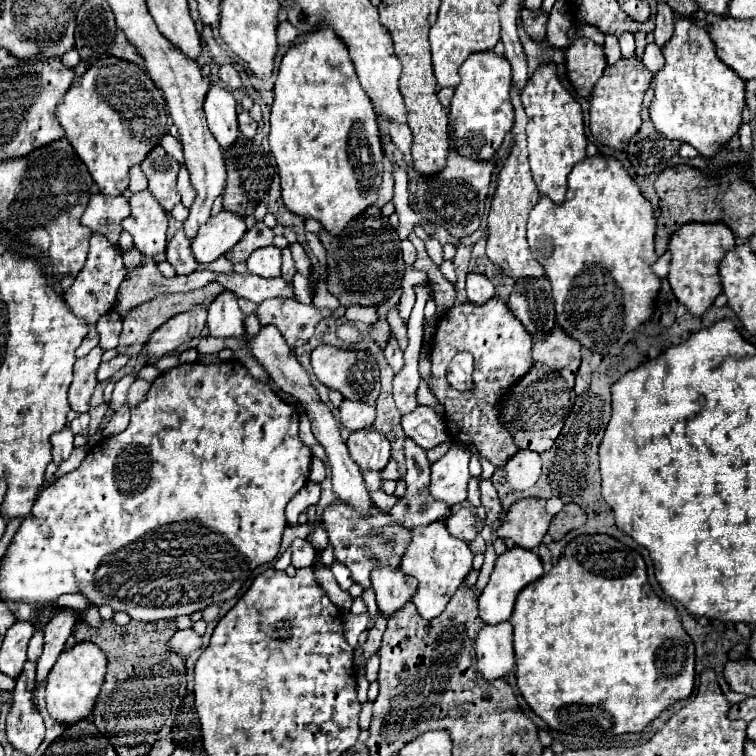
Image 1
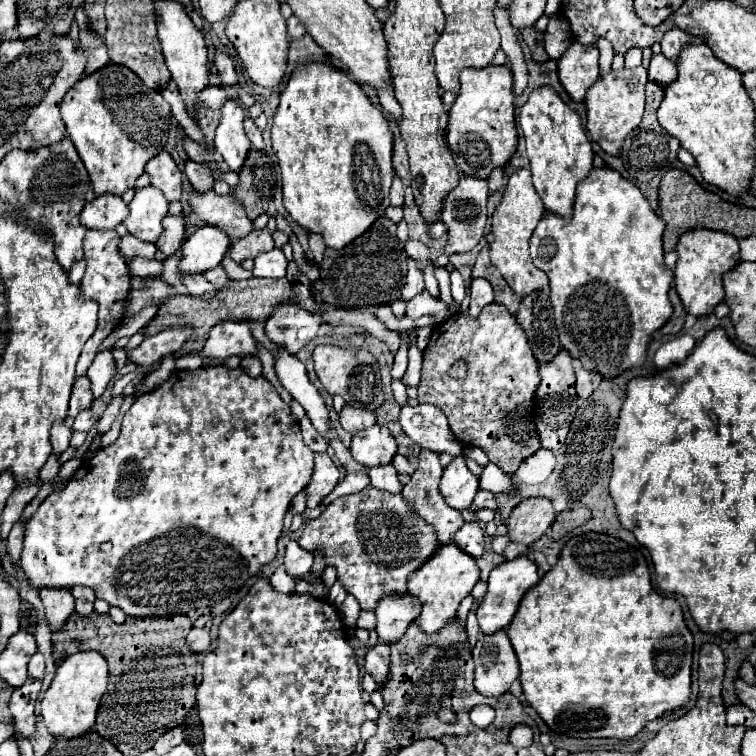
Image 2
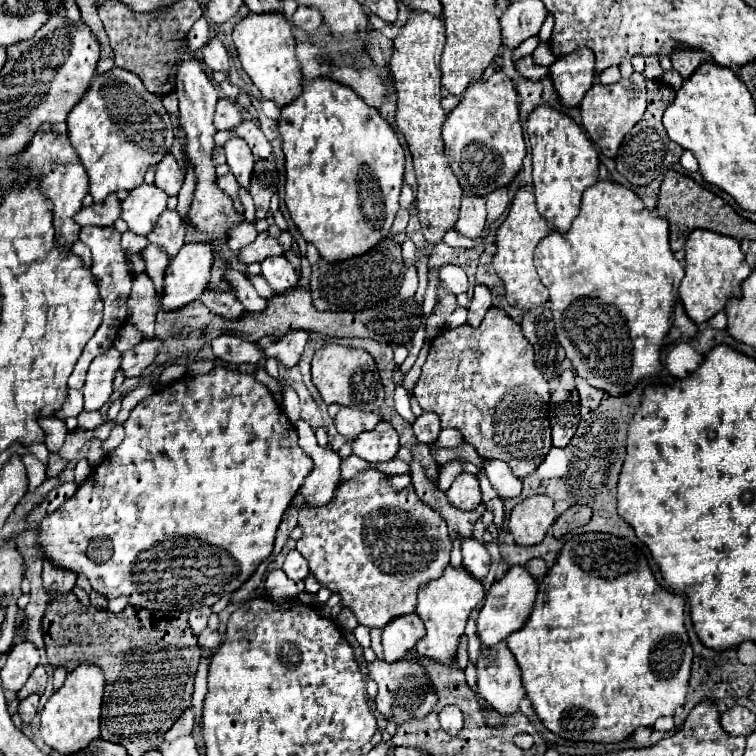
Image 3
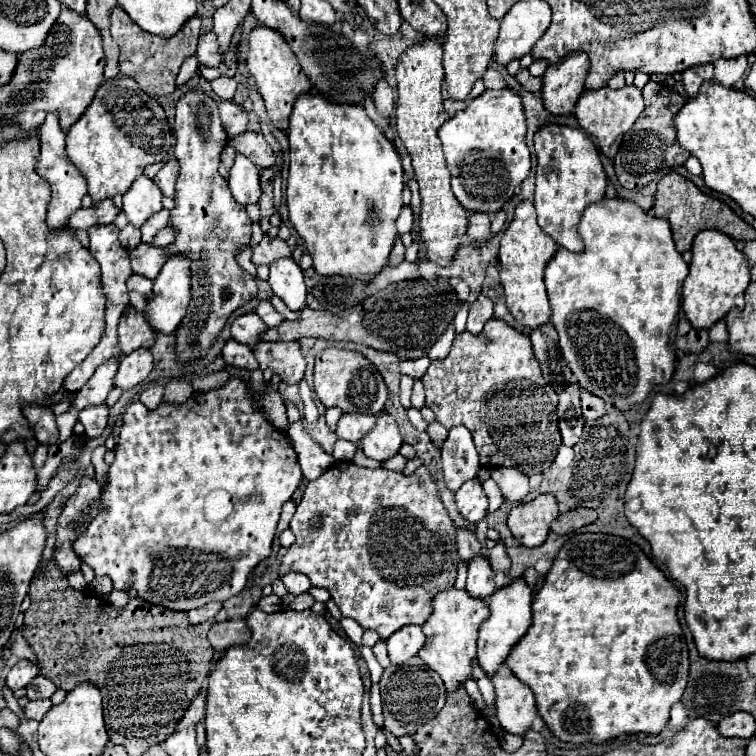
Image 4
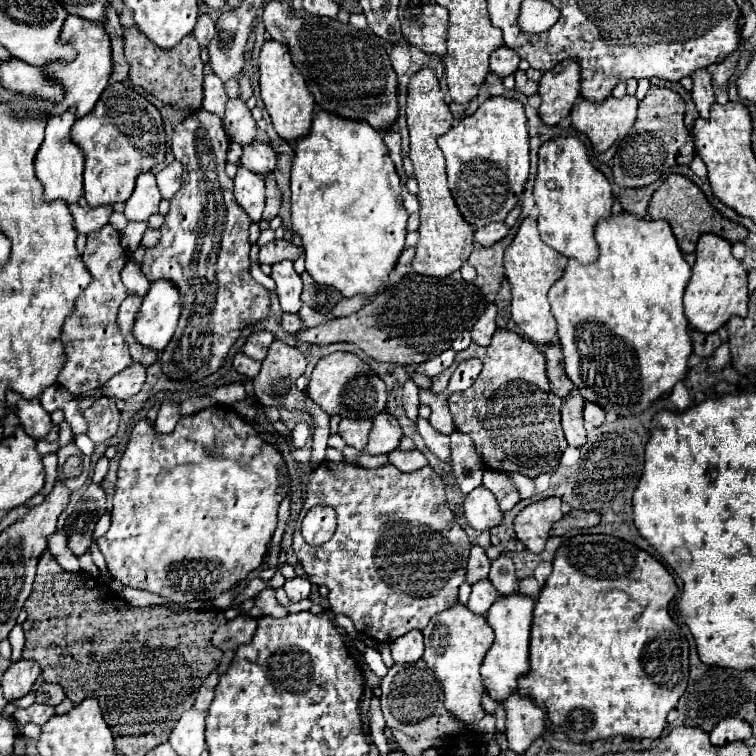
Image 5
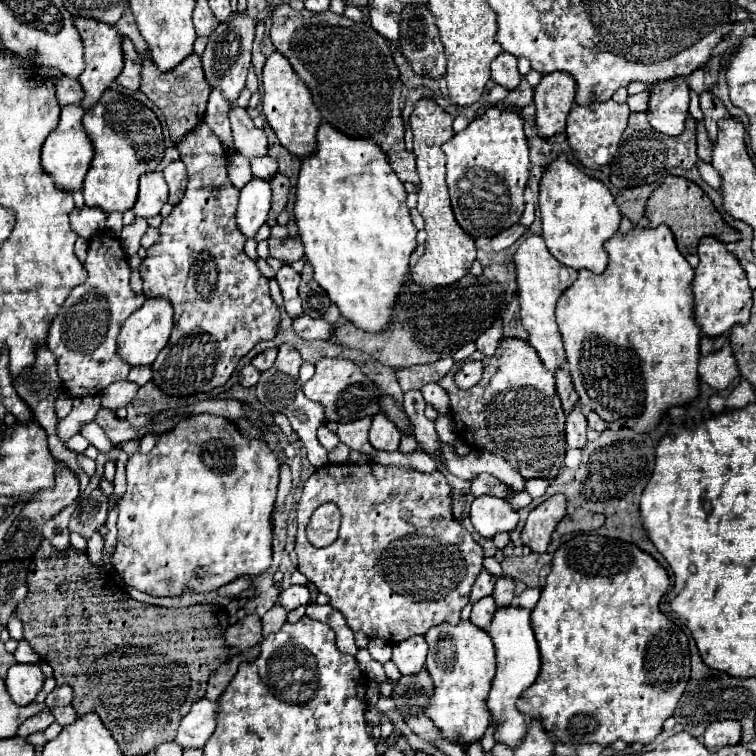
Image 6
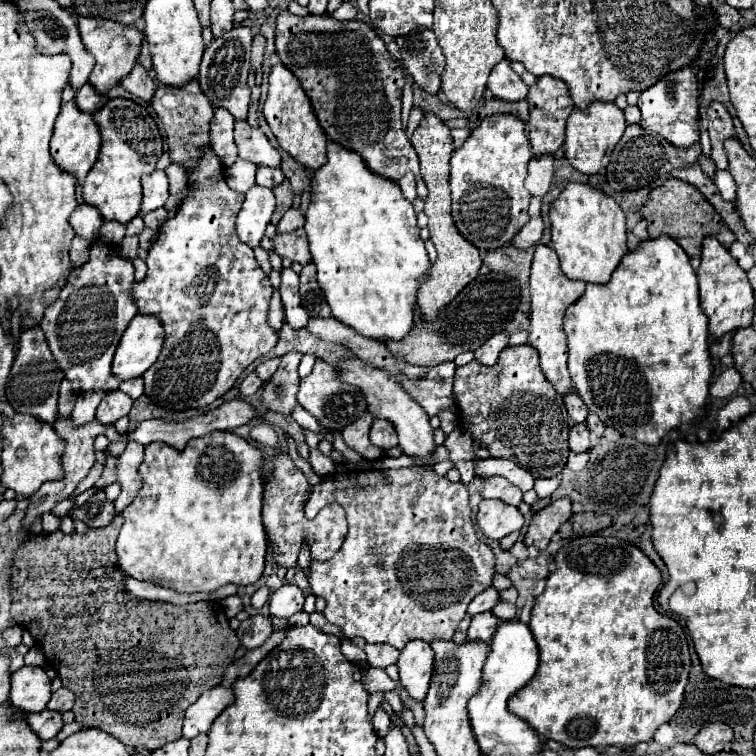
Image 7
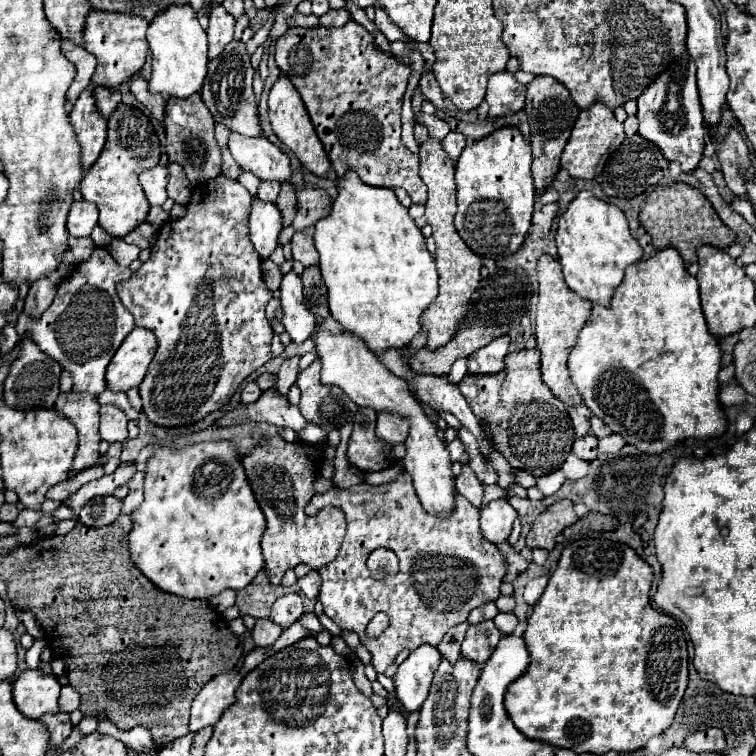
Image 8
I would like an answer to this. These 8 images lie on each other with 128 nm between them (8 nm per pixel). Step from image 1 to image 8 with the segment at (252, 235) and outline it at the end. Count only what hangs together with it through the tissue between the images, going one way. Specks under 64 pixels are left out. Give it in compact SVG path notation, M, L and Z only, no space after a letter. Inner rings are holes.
M304 228L300 232L296 232L290 240L290 246L292 246L292 254L294 254L294 260L302 262L304 266L312 266L312 264L318 264L318 252L314 248L314 242L312 242L312 234L314 234L314 228Z

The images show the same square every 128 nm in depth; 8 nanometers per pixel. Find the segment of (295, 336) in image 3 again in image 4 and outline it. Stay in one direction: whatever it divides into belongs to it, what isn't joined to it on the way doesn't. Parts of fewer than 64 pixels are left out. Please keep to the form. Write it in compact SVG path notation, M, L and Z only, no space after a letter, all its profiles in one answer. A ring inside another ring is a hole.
M258 342L254 348L260 368L272 368L286 384L296 384L302 380L306 370L306 360L300 352L300 344L292 342Z

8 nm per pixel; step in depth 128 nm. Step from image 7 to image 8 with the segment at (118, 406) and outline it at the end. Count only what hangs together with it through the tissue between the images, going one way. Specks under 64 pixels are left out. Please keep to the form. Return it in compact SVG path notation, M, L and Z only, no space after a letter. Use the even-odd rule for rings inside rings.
M118 406L100 408L100 438L102 440L124 442L128 438L126 424L128 424L128 416Z

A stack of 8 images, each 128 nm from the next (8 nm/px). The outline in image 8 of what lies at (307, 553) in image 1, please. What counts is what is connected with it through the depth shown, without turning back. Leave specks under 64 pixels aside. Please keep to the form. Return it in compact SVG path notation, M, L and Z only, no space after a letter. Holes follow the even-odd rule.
M296 592L284 594L282 598L278 598L272 604L272 614L270 620L276 622L282 628L288 628L290 624L294 624L298 618L302 616L302 598Z

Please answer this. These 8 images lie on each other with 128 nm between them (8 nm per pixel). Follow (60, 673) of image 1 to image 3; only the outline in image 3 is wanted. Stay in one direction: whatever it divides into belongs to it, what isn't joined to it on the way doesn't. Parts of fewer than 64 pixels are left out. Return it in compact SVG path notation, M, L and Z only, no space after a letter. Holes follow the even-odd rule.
M80 664L66 674L60 690L56 690L40 712L40 734L42 740L58 750L60 754L72 754L86 748L100 736L100 706L104 694L104 676L96 664Z

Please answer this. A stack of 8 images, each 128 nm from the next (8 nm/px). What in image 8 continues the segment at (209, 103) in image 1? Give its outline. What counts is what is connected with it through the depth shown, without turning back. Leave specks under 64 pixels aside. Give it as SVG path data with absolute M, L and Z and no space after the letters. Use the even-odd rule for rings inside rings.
M254 196L248 216L248 230L256 252L262 258L268 258L278 246L278 232L282 230L282 218L276 204L268 204Z

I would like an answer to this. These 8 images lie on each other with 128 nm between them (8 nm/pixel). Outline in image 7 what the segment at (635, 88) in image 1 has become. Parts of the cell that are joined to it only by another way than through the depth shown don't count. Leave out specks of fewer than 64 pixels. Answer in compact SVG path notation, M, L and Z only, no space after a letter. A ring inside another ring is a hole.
M594 102L586 110L574 110L566 122L564 156L568 162L584 174L598 174L609 163L612 152L624 134L626 120L624 110L614 102Z

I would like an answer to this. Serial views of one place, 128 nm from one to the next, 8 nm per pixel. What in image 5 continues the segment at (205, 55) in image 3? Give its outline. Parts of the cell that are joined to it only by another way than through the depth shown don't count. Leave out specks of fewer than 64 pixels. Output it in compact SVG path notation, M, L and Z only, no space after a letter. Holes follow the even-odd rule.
M206 12L200 14L198 22L196 22L196 28L194 28L194 36L196 36L200 48L208 48L208 44L214 38L214 34L216 34L216 26L214 26L210 14L206 14Z

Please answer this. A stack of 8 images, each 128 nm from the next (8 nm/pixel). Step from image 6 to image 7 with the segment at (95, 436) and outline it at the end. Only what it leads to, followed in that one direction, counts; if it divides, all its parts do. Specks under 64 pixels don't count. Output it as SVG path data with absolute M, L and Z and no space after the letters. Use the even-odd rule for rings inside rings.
M128 442L126 450L116 458L116 470L118 470L118 482L122 486L120 496L114 500L116 512L122 512L122 508L134 500L134 496L140 490L140 474L138 474L138 466L142 462L144 456L144 446L136 444L136 442Z

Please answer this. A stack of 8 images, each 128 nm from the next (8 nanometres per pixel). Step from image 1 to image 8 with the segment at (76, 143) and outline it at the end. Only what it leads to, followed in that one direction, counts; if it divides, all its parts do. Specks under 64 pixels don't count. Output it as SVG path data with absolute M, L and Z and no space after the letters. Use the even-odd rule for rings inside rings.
M120 104L120 108L116 108L116 112L112 112L112 116L108 118L108 140L104 152L100 154L100 160L96 160L92 170L80 182L80 192L84 200L94 202L100 210L98 224L114 238L124 238L130 230L144 222L150 204L144 196L138 176L144 170L154 168L158 160L160 142L146 114L138 108Z

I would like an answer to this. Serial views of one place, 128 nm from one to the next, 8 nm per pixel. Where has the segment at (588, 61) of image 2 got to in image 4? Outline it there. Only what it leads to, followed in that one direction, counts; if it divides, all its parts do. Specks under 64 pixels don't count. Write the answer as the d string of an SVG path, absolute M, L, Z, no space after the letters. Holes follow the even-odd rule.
M576 52L576 54L568 54L564 60L550 64L548 70L542 76L542 100L548 112L552 114L570 114L580 98L580 94L584 92L584 80L588 76L588 54L586 52Z

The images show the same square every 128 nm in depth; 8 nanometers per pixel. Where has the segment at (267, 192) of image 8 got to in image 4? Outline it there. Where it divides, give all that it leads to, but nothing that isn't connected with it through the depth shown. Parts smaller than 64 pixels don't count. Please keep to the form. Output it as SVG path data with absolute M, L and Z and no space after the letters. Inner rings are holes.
M246 130L238 136L230 136L228 144L234 146L238 152L246 154L260 168L274 166L274 152L272 152L272 148L268 146L268 142L264 140L264 136L260 132Z

